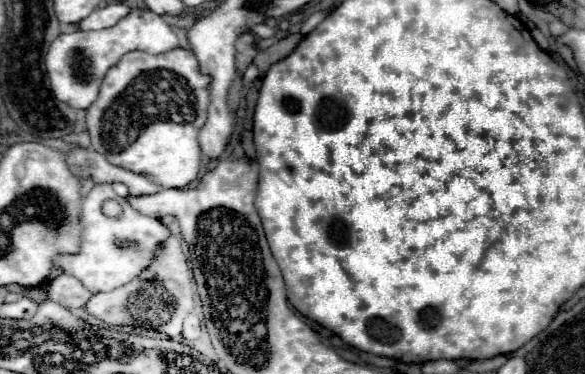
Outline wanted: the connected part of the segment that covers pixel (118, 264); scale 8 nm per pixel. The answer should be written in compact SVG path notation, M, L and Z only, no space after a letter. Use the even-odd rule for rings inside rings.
M99 183L89 191L89 195L83 201L81 251L71 257L61 257L59 267L65 273L75 273L75 277L79 277L79 281L83 281L83 285L87 285L87 289L91 289L93 293L111 291L111 289L135 279L151 263L155 247L159 243L163 243L165 237L169 237L169 229L161 221L141 215L137 209L133 209L129 205L129 201L125 197L119 197L111 185ZM107 199L117 199L123 205L123 215L119 219L109 219L101 213L101 205ZM117 239L131 241L131 243L135 243L135 247L117 247L115 245Z

